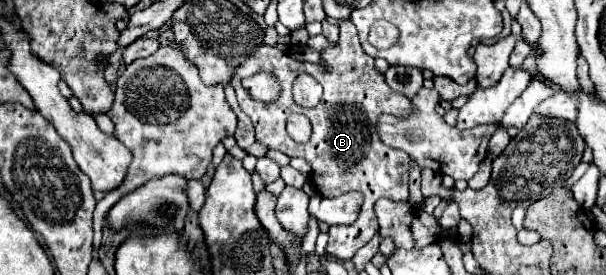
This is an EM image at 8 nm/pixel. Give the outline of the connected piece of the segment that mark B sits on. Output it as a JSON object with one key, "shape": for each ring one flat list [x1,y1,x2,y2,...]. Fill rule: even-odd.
{"shape":[[350,21,340,23,340,41,336,47,326,49,322,53,322,59,330,65,330,73,326,73,320,65,314,63,300,63,298,59,292,59,288,51,280,51,270,45,260,45,258,51,252,55,252,67,238,67,236,77,232,81,238,103,242,111,252,119,256,127,256,141,268,145,270,149,278,149,286,153,288,157,304,157,312,167,312,181,320,195,324,197,338,197,348,191,358,191,364,197,362,203,362,215,352,225,334,225,330,227,328,235,328,247,326,253,338,257,338,259,352,259,354,253,366,245,372,235,376,233,376,213,374,203,382,197,392,201,404,201,408,199,408,169,410,169,410,157,404,151,386,147,376,131,376,119,380,113,390,115,408,115,412,111,410,99,390,99,394,93,392,87,384,81,384,75,374,67,374,59,364,53,358,41,356,27],[256,73,268,73,276,77,282,93,272,103,262,103,252,99,252,95,242,87,240,79,252,77],[302,73,314,75,314,79,324,87,326,97,322,97,320,105,312,109,302,109,292,99,292,83],[292,113,302,113,312,123,312,139,304,145,294,143,286,133,286,119]]}

